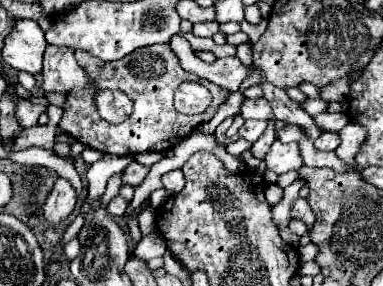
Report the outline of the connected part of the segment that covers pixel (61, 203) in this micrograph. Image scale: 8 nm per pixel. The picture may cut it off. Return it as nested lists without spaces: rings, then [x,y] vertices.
[[[59,176],[49,198],[43,204],[43,214],[45,214],[47,222],[57,226],[61,220],[65,220],[71,214],[75,202],[77,202],[75,188],[71,186],[71,182],[67,178]]]

